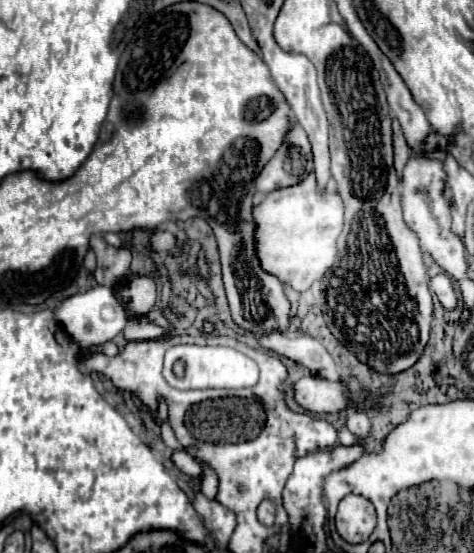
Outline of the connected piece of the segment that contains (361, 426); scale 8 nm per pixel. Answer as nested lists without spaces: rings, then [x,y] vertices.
[[[349,407],[345,413],[347,413],[347,429],[349,429],[359,441],[367,439],[367,437],[371,435],[371,421],[369,421],[369,417],[367,417],[363,411],[357,411],[357,409],[353,409],[353,407]]]

